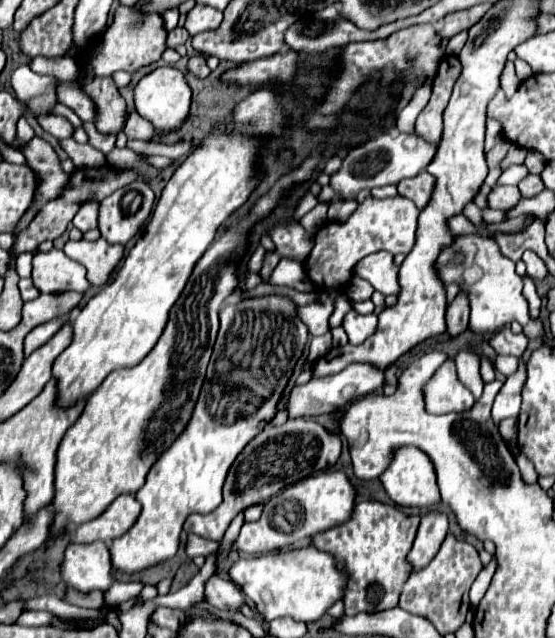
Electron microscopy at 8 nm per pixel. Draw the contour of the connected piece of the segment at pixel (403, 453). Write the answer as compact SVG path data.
M401 447L401 451L395 453L395 461L391 463L391 469L387 469L381 475L381 483L387 495L401 507L433 507L441 503L433 463L417 447Z

